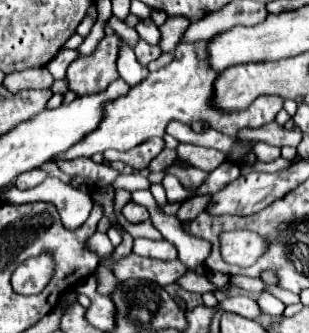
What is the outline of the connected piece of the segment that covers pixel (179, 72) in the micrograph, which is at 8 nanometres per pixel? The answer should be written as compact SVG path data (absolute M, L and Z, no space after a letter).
M204 41L178 45L174 53L174 61L168 67L156 73L150 73L144 81L134 85L126 97L118 97L118 101L110 101L110 105L106 105L106 113L102 115L98 129L94 129L94 133L88 133L82 141L72 145L66 153L54 155L50 161L58 163L58 161L72 161L78 157L92 157L94 153L104 153L106 149L116 149L116 151L134 149L150 137L164 137L166 125L170 119L178 119L186 125L192 125L194 121L204 119L210 123L212 129L224 135L236 135L238 129L242 127L260 127L264 123L274 121L276 113L282 109L282 103L284 103L282 97L262 95L244 111L220 113L210 103L212 83L216 77L218 73L212 71L208 65Z

